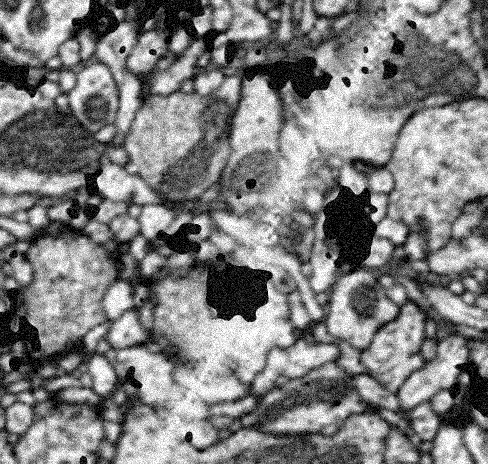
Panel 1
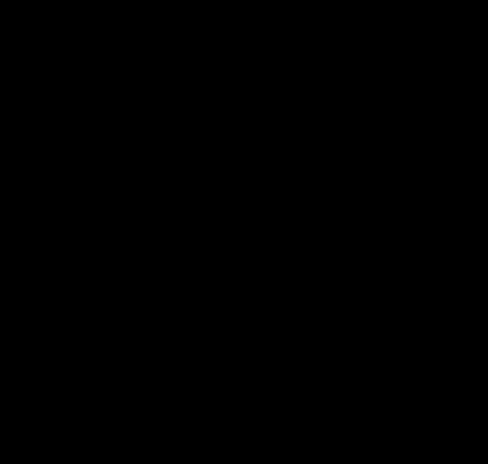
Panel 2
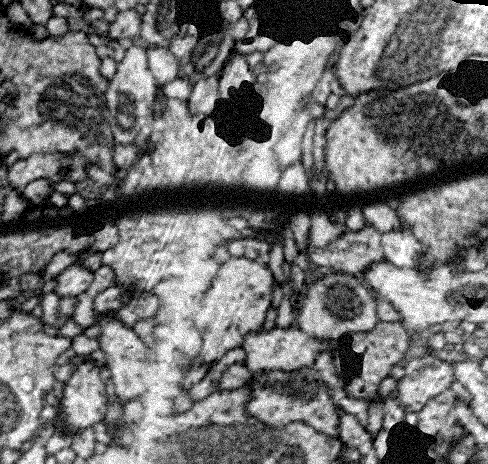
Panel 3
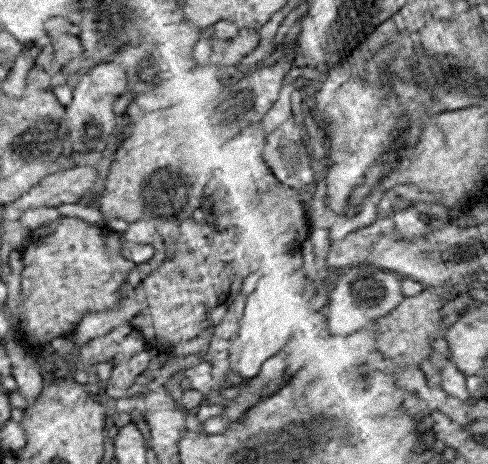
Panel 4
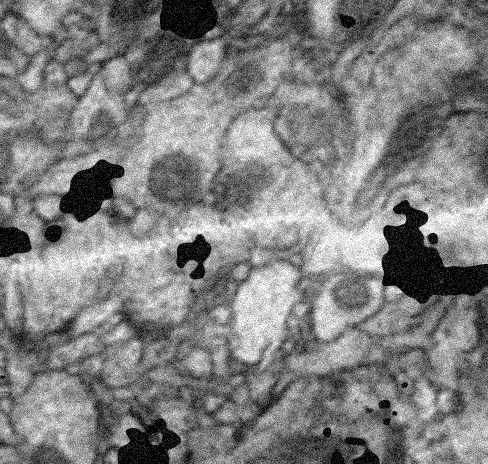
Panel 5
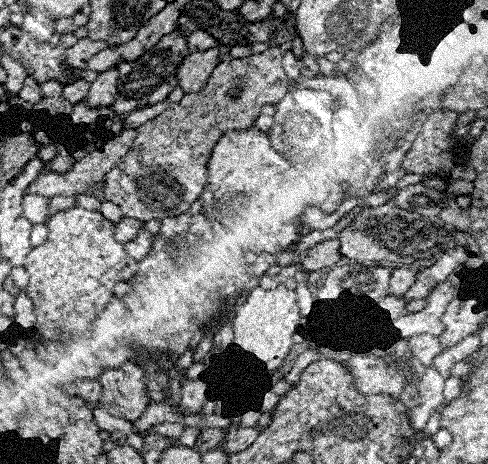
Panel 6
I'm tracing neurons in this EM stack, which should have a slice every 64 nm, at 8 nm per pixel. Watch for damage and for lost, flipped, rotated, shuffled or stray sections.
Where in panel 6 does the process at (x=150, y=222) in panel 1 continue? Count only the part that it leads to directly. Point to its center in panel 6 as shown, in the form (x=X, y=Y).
(x=128, y=229)

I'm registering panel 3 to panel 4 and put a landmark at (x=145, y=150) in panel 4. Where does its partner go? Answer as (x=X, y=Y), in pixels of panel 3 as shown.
(x=168, y=171)

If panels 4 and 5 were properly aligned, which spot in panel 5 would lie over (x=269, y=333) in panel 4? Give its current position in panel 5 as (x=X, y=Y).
(x=266, y=322)

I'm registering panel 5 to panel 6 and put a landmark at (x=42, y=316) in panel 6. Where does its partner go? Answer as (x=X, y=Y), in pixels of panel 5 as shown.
(x=30, y=309)

